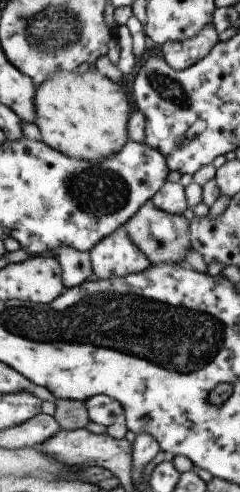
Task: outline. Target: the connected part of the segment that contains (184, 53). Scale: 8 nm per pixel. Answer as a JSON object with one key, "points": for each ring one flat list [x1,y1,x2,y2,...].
{"points":[[213,24,205,25,197,37,187,41,167,41,161,45,165,63,175,71,183,71,201,61,219,42,219,33]]}

